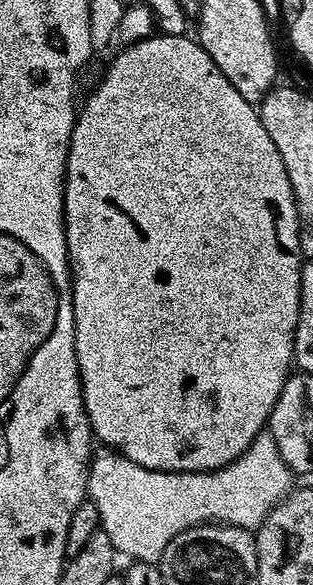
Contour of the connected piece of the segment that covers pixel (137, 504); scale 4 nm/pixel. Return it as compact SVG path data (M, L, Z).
M265 431L238 459L208 473L167 473L138 467L115 449L100 447L88 463L87 496L98 507L100 529L110 535L117 554L132 561L159 562L170 539L205 523L237 525L255 530L293 488L294 474L286 467L271 433Z

